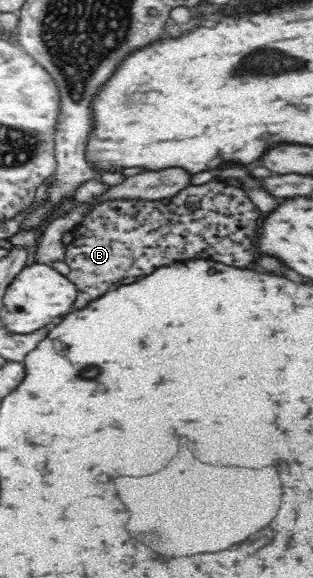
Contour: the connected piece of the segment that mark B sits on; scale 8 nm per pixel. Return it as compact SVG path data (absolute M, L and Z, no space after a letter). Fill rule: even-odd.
M206 183L206 185L200 185L200 187L186 187L186 189L182 189L167 201L142 201L141 199L110 199L110 201L102 201L71 230L73 239L65 247L64 260L70 267L67 278L77 287L77 296L73 307L74 309L82 309L90 301L104 295L108 287L114 289L114 285L119 285L122 279L126 277L143 278L145 275L150 275L152 269L156 269L158 265L170 265L174 261L184 261L184 259L198 257L198 259L214 259L214 261L234 265L234 267L246 267L254 259L254 249L252 247L254 247L254 235L256 235L256 229L258 229L256 219L258 219L258 209L250 201L244 201L242 189L236 189L236 187L230 187L230 185L224 185L224 183Z

